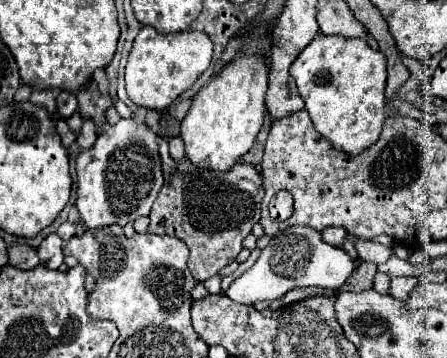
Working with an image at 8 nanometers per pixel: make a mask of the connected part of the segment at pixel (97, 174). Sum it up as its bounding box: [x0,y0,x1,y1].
[77,115,165,229]

